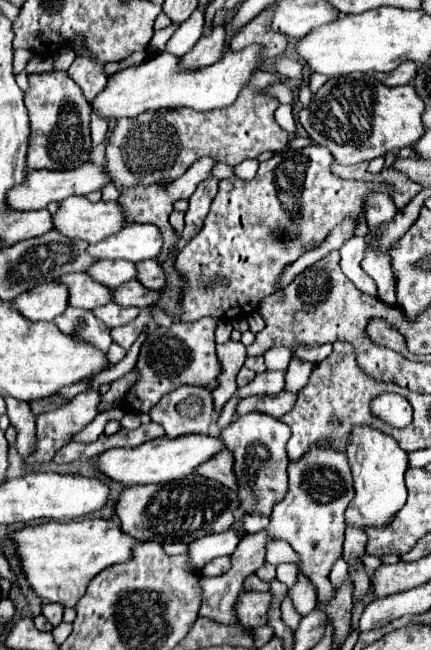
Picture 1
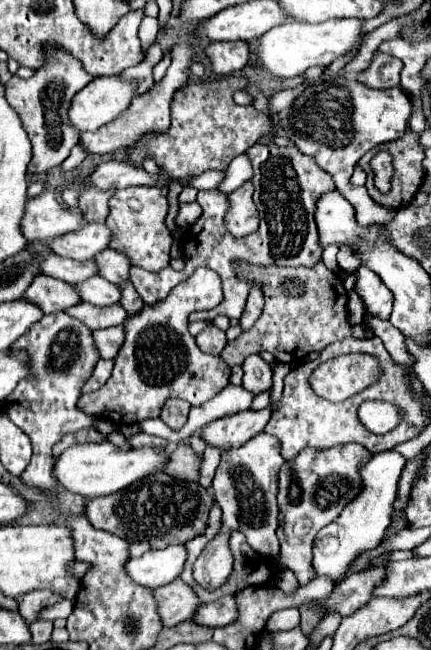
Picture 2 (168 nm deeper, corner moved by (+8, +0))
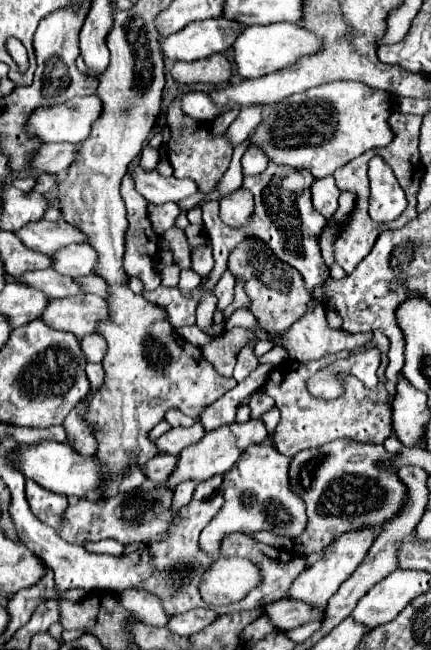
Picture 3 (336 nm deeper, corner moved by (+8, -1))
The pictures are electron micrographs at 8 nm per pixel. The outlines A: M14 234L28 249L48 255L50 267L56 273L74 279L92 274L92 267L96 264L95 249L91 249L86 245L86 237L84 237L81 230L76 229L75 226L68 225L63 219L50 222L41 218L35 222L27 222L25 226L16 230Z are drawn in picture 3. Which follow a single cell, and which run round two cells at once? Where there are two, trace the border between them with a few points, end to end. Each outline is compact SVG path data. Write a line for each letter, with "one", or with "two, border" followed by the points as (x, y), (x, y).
A: two, border (85, 243), (71, 243), (60, 247), (48, 255)

